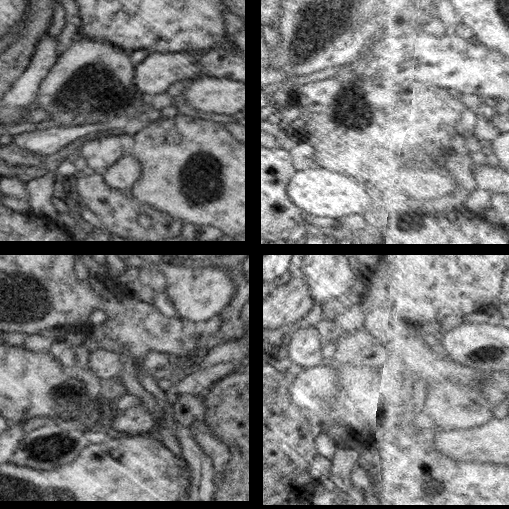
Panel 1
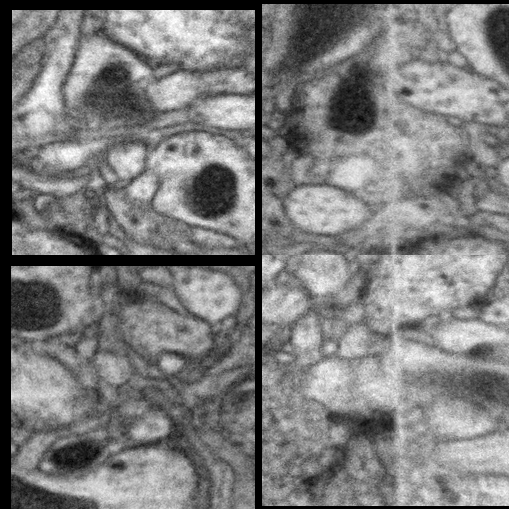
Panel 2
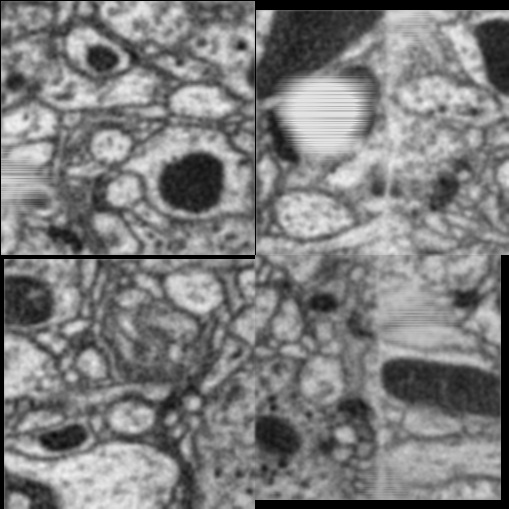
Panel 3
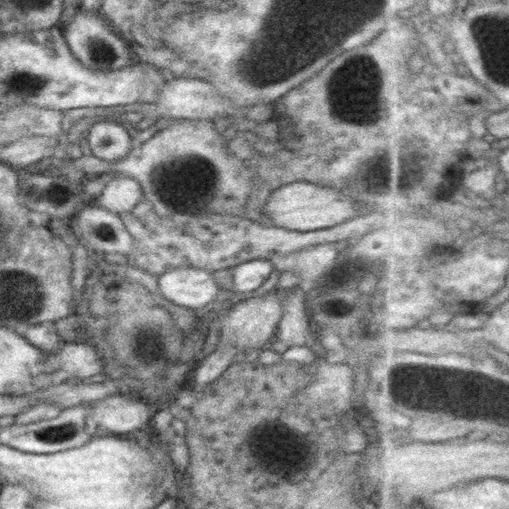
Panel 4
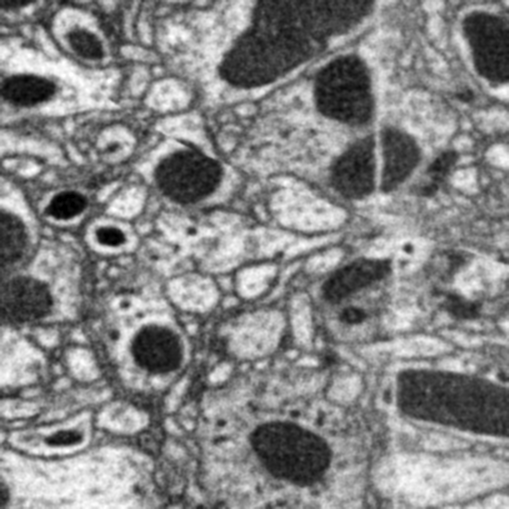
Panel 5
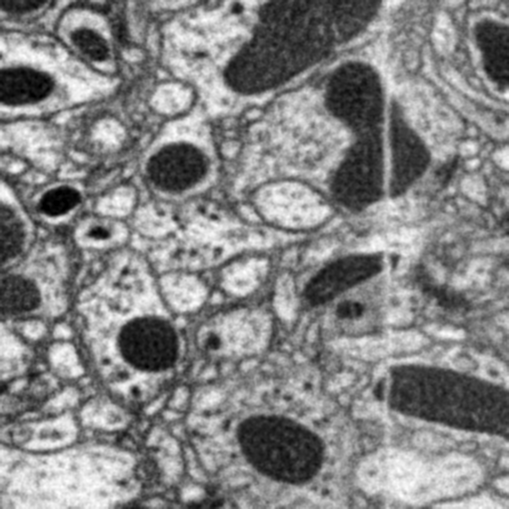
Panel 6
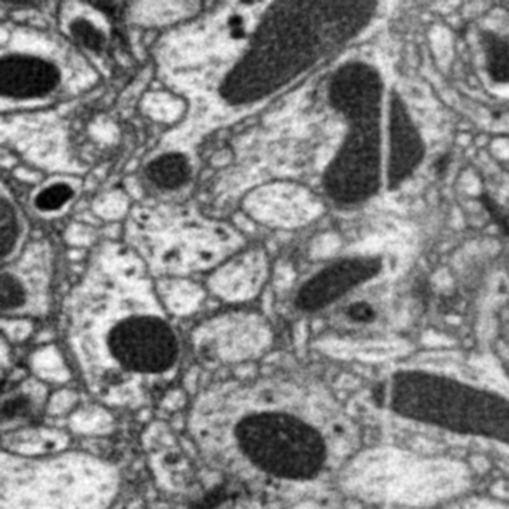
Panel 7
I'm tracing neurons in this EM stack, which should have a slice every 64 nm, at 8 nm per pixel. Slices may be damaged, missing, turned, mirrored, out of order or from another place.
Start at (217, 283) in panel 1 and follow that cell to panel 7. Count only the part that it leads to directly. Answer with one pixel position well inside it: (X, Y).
(183, 297)

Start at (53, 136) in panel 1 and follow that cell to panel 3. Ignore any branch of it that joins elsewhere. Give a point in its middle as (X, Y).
(38, 155)

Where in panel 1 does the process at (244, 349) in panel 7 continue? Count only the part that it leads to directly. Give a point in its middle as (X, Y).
(288, 304)

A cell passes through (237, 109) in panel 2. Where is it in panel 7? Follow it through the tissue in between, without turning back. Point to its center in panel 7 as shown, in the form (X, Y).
(164, 108)

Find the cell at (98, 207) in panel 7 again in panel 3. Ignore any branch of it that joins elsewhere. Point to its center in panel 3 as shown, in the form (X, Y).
(119, 195)

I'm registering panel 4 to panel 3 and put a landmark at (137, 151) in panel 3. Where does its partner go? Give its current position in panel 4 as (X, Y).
(137, 152)

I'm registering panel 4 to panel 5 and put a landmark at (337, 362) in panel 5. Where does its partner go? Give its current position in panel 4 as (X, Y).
(326, 355)

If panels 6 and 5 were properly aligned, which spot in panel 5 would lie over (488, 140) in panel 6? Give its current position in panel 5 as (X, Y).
(480, 136)

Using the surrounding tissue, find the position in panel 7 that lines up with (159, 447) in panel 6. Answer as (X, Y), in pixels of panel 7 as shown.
(159, 450)

